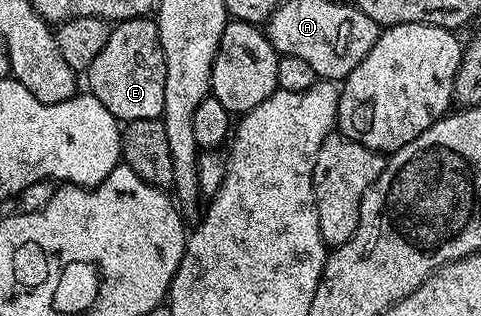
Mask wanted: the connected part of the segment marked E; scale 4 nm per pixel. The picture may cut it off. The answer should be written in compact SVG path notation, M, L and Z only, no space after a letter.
M145 16L115 23L102 52L86 71L86 78L87 89L121 123L160 118L166 96L166 60L155 21Z

